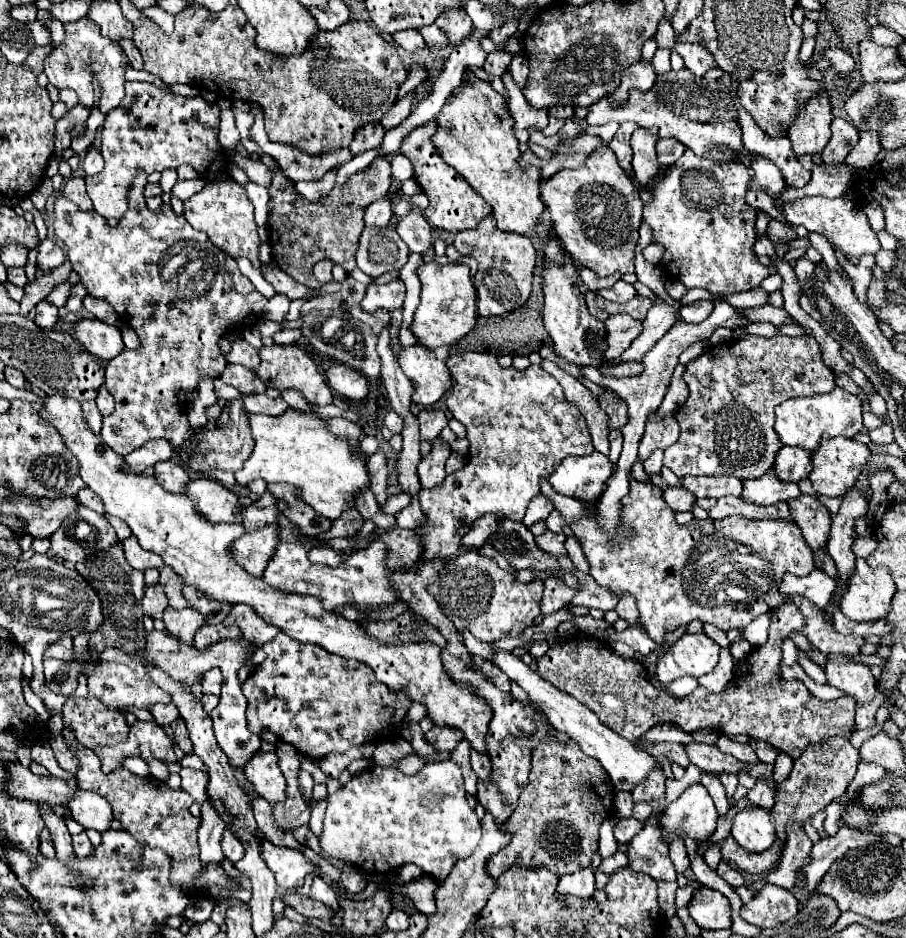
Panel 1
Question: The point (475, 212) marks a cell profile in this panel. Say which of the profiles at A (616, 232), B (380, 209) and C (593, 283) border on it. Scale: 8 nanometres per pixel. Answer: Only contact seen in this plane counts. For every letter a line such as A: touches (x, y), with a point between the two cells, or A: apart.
A: apart
B: apart
C: apart

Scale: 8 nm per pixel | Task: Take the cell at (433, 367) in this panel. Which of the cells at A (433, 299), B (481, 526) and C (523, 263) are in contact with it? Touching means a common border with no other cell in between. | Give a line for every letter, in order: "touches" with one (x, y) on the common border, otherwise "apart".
A: touches (426, 347)
B: apart
C: apart

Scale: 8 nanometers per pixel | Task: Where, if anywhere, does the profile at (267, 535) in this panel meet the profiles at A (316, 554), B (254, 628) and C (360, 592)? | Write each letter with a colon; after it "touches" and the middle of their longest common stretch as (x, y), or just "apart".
A: apart
B: apart
C: touches (271, 558)

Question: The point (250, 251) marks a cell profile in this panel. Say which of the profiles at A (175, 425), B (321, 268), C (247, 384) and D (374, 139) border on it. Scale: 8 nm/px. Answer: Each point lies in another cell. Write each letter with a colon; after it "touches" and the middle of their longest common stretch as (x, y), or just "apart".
A: touches (207, 236)
B: apart
C: apart
D: apart

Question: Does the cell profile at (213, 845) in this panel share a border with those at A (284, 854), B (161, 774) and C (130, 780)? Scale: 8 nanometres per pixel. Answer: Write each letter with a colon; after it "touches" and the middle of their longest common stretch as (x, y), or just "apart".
A: apart
B: apart
C: touches (198, 850)

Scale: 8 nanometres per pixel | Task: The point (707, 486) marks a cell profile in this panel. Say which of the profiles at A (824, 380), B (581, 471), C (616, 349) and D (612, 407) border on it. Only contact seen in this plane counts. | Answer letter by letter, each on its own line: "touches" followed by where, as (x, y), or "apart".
A: touches (713, 475)
B: apart
C: apart
D: apart

